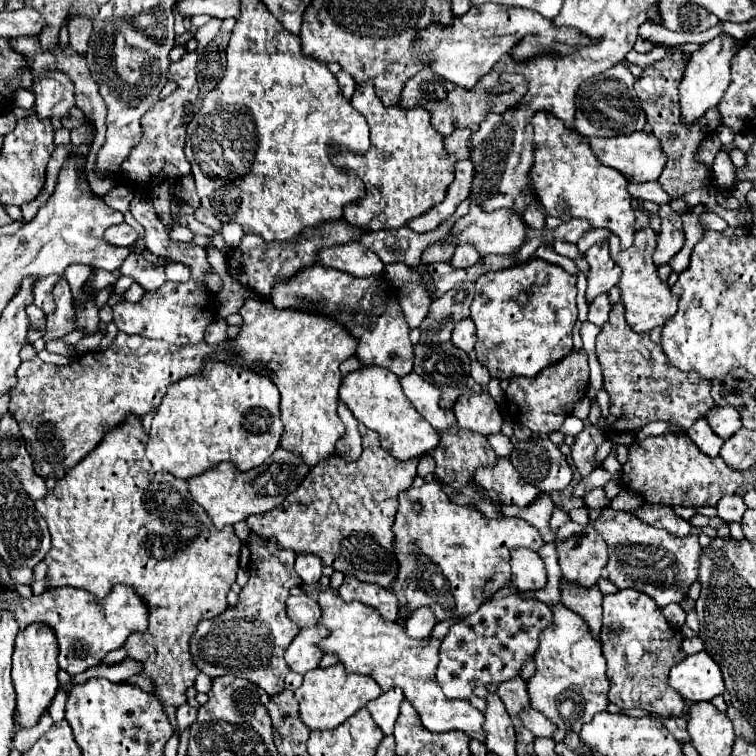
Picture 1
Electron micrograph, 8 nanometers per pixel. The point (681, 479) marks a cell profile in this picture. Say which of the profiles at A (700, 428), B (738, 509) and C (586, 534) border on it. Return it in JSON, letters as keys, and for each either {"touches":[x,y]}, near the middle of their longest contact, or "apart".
{"A":{"touches":[697,446]},"B":{"touches":[723,495]},"C":"apart"}

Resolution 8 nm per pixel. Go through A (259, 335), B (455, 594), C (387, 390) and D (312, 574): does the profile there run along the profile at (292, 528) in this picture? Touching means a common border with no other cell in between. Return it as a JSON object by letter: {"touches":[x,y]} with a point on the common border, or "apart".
{"A":{"touches":[323,458]},"B":{"touches":[394,536]},"C":{"touches":[383,447]},"D":{"touches":[315,554]}}

